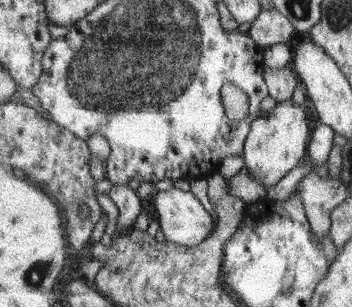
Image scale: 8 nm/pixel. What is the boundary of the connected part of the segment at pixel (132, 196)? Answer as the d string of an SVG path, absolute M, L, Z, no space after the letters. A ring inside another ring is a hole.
M112 185L109 194L116 204L119 214L116 224L116 234L122 234L128 229L132 229L136 218L142 214L142 198L137 189L133 190L128 185Z

